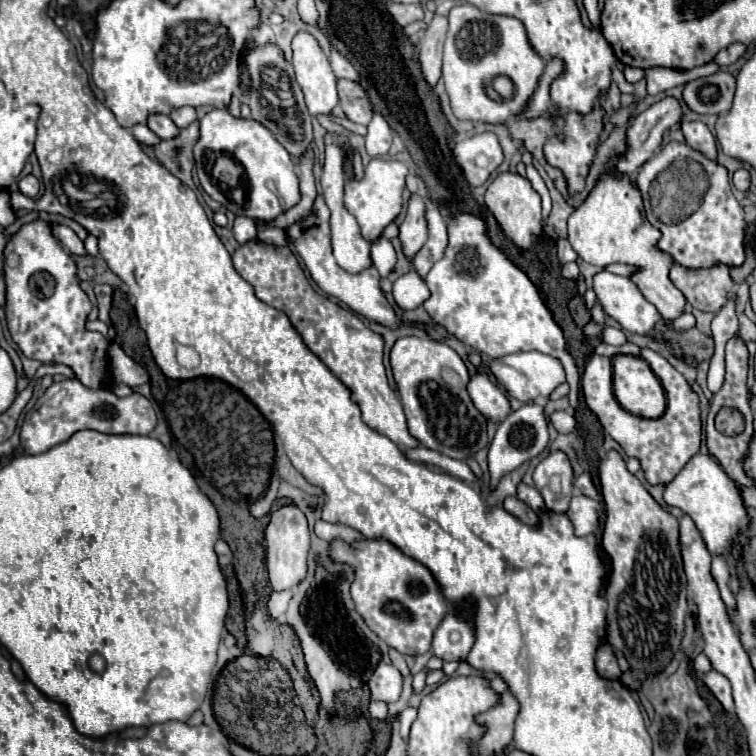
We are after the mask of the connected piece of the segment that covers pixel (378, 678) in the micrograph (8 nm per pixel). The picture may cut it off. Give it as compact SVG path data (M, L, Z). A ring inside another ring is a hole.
M380 662L372 678L368 680L368 686L372 692L372 700L396 702L402 692L402 674L392 664Z

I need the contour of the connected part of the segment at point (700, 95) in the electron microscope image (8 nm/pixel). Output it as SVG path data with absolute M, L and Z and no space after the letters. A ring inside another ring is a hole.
M720 70L720 74L688 82L684 88L684 100L694 112L724 114L732 106L734 84L734 76Z

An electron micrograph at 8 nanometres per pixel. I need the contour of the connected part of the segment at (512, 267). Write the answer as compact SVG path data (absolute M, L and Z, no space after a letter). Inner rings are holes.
M442 204L440 212L448 224L448 246L444 250L442 260L438 260L430 274L426 274L426 286L430 290L430 298L422 304L424 310L430 314L432 320L436 320L440 326L444 326L454 338L458 338L462 344L486 354L488 358L502 358L506 354L516 354L516 352L524 352L524 350L538 350L544 354L550 354L554 358L558 358L564 368L566 368L566 382L569 384L569 403L573 409L576 409L579 402L580 378L576 360L572 358L572 354L566 348L566 336L564 330L560 328L560 324L554 320L550 308L546 306L546 302L542 300L538 288L532 284L532 280L498 248L492 244L488 232L486 232L486 222L482 220L480 214L470 214L470 212L456 212L452 214L452 210ZM462 248L472 248L474 256L478 258L478 270L474 274L470 272L460 272L458 268L454 268L456 264L456 256Z

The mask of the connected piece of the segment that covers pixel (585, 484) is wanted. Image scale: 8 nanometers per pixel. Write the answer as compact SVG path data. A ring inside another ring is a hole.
M584 472L582 476L578 476L576 482L574 482L574 486L576 486L584 496L588 496L588 498L594 498L594 500L600 498L600 492L598 492L598 488L594 486L592 476L590 476L588 472Z

